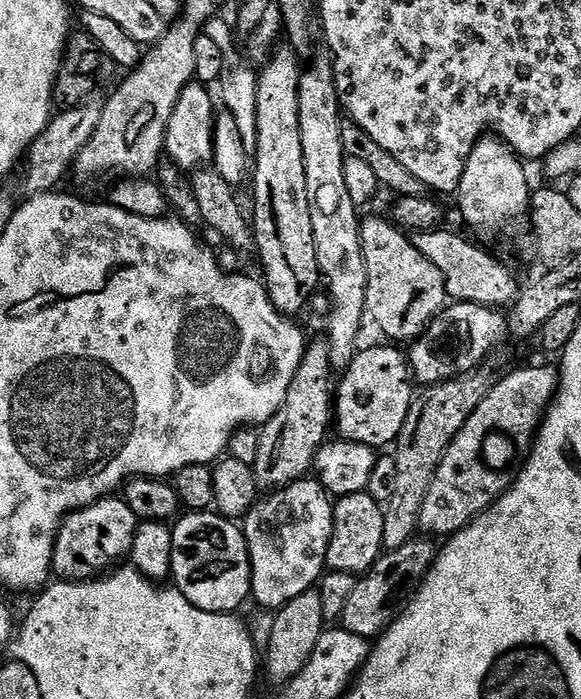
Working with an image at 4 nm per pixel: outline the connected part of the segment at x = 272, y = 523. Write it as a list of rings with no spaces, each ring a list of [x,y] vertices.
[[[305,478],[303,480],[296,480],[292,484],[288,484],[284,488],[275,489],[272,493],[265,495],[258,499],[250,511],[246,513],[242,520],[242,527],[244,529],[244,537],[247,540],[247,550],[250,554],[251,562],[251,590],[253,601],[255,600],[260,604],[261,609],[274,612],[286,602],[293,601],[298,598],[298,595],[311,591],[323,576],[327,564],[325,562],[326,554],[329,550],[330,538],[333,534],[333,499],[327,491],[321,486],[320,482],[314,478]]]

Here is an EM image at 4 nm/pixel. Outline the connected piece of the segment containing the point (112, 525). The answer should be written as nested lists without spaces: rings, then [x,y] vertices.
[[[119,495],[104,496],[64,517],[56,535],[52,571],[60,580],[90,580],[115,569],[129,555],[138,519]]]

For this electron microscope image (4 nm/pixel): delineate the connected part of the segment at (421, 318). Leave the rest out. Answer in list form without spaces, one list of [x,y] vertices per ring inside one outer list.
[[[372,216],[368,220],[367,217],[360,225],[360,237],[368,275],[364,303],[367,315],[392,339],[389,341],[417,340],[449,299],[438,266],[419,252],[412,244],[412,236],[391,219]]]

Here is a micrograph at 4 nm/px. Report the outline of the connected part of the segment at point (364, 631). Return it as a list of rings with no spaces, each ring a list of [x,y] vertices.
[[[413,538],[398,549],[385,551],[376,559],[374,566],[357,579],[354,590],[346,601],[346,610],[342,610],[339,623],[346,630],[350,630],[350,634],[358,634],[366,641],[379,638],[419,588],[424,576],[436,561],[437,551],[437,541],[432,538]]]

